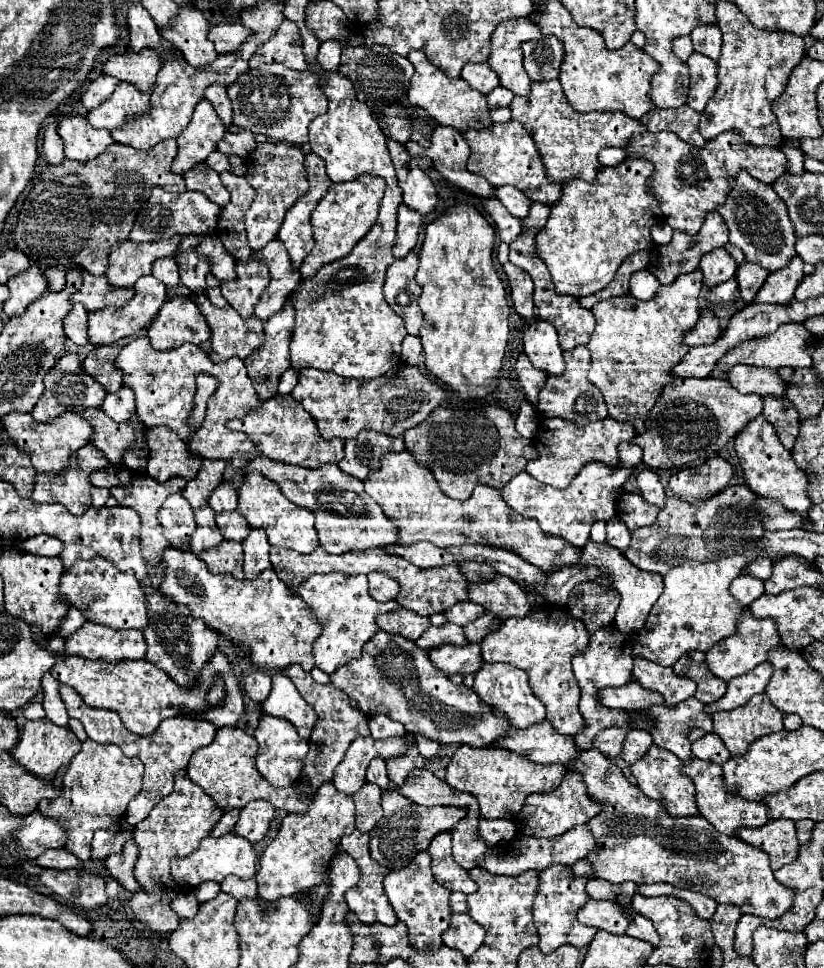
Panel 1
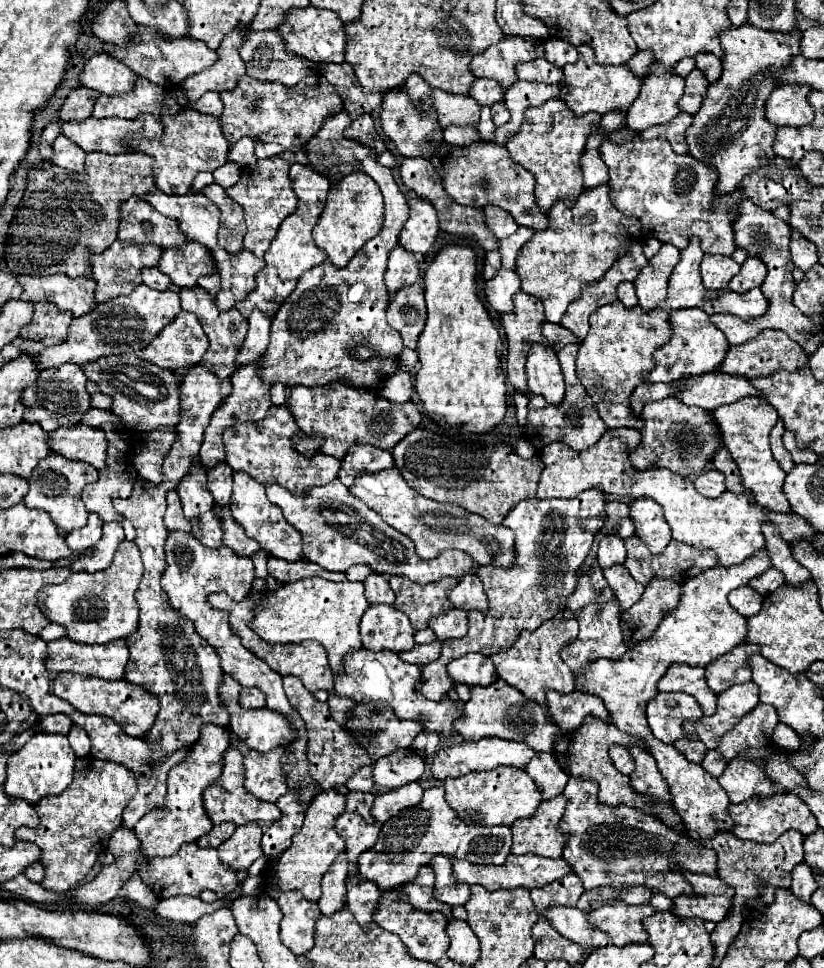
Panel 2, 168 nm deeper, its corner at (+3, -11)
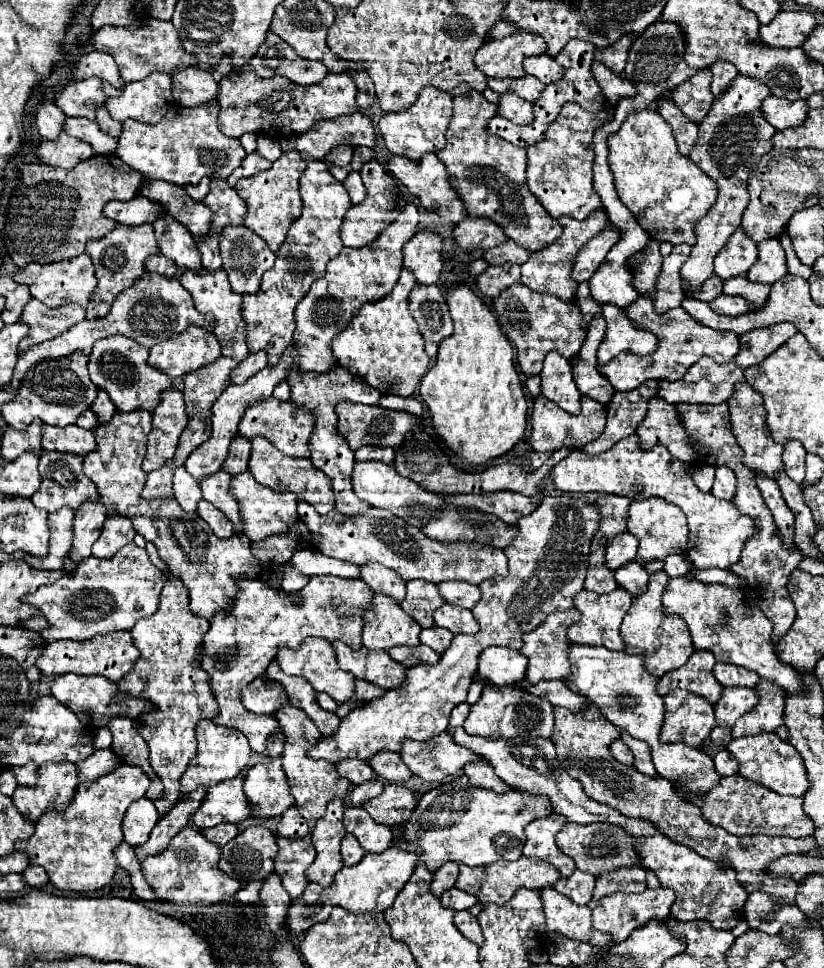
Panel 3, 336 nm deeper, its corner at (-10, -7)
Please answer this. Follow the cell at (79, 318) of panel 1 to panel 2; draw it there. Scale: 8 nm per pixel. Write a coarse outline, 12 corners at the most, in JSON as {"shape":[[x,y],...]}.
{"shape":[[34,304],[22,338],[60,344],[74,316],[56,304]]}

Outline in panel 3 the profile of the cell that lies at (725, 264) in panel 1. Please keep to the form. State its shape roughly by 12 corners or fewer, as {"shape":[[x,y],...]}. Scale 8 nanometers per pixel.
{"shape":[[737,228],[715,258],[723,280],[745,276],[757,246]]}

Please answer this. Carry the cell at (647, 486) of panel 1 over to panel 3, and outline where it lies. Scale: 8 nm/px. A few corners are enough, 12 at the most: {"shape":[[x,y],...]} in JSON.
{"shape":[[661,498],[635,500],[627,530],[641,560],[687,552],[687,520]]}

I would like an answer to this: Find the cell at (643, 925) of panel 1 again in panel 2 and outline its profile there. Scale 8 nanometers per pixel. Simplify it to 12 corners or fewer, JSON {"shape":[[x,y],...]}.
{"shape":[[606,900],[588,912],[588,922],[610,942],[646,942],[642,920],[654,914],[650,902],[628,906]]}

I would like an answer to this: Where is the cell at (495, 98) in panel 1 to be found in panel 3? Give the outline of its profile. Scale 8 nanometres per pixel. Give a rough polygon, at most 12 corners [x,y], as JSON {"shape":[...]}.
{"shape":[[503,94],[499,114],[515,124],[531,124],[531,102]]}

